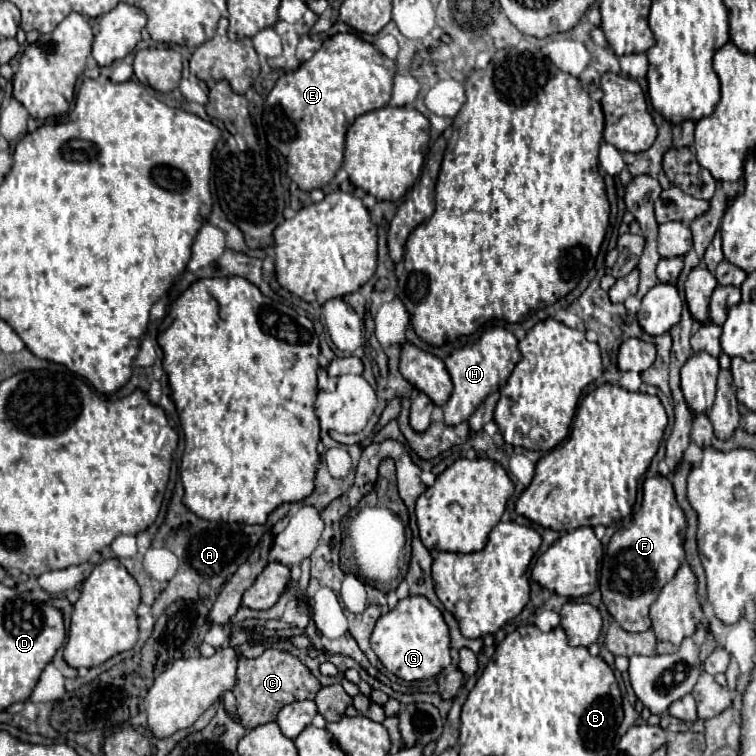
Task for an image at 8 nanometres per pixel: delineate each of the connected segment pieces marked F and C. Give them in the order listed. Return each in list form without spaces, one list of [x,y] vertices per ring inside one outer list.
[[[662,475],[648,477],[642,485],[642,493],[644,499],[640,513],[626,529],[620,529],[612,535],[600,569],[602,601],[608,613],[622,625],[622,629],[632,633],[650,629],[650,605],[684,563],[686,517],[676,501],[670,479]]]
[[[270,647],[256,659],[240,657],[238,681],[236,681],[236,687],[232,689],[232,693],[236,695],[236,707],[238,707],[238,715],[242,719],[242,725],[250,731],[258,725],[274,721],[278,711],[284,705],[294,703],[294,701],[314,699],[318,689],[320,689],[318,679],[308,671],[306,665],[300,663],[298,657]]]

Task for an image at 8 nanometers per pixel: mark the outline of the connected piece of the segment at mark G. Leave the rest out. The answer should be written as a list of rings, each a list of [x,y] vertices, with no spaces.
[[[420,595],[402,599],[392,611],[376,621],[372,649],[382,665],[404,681],[424,681],[450,665],[450,635],[442,613]]]

